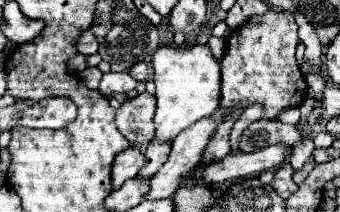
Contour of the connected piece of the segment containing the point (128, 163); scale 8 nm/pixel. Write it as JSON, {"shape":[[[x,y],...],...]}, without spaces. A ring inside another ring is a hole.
{"shape":[[[130,146],[126,150],[122,150],[116,158],[114,158],[114,168],[112,168],[112,186],[114,190],[122,186],[122,182],[134,178],[140,168],[144,166],[144,154],[140,148]]]}

